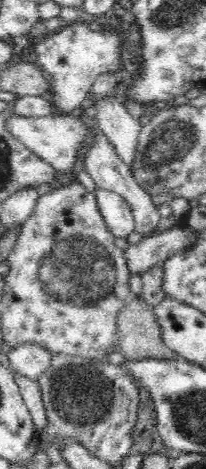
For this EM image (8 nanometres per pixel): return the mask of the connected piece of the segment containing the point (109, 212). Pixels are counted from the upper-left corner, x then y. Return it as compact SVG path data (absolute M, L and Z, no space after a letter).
M96 188L95 194L106 227L117 238L127 238L134 230L134 214L127 199L119 193Z

